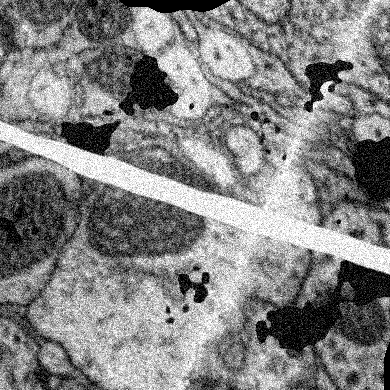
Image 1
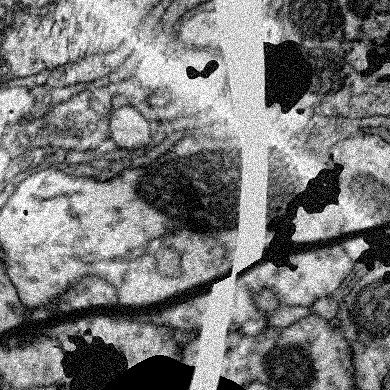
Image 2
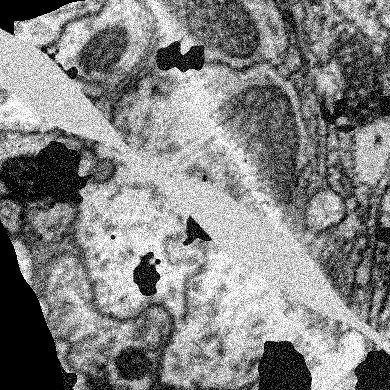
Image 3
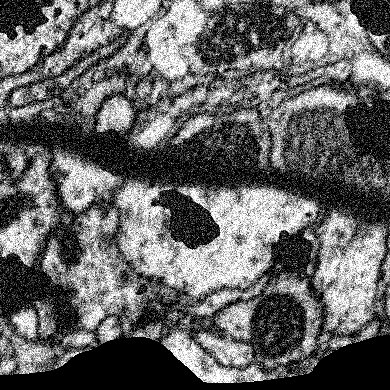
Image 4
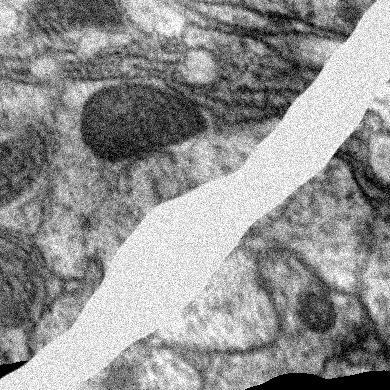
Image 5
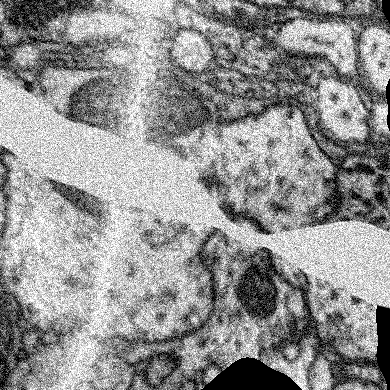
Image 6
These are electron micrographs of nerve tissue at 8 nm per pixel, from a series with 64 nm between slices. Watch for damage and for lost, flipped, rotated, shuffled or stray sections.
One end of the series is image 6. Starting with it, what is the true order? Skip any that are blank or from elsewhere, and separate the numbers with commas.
6, 5, 2, 3, 4, 1

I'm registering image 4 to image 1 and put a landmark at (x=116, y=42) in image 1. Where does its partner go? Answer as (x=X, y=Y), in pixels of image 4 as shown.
(x=245, y=5)

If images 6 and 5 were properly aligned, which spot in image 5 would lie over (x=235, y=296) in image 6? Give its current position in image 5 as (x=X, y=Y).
(x=294, y=318)

